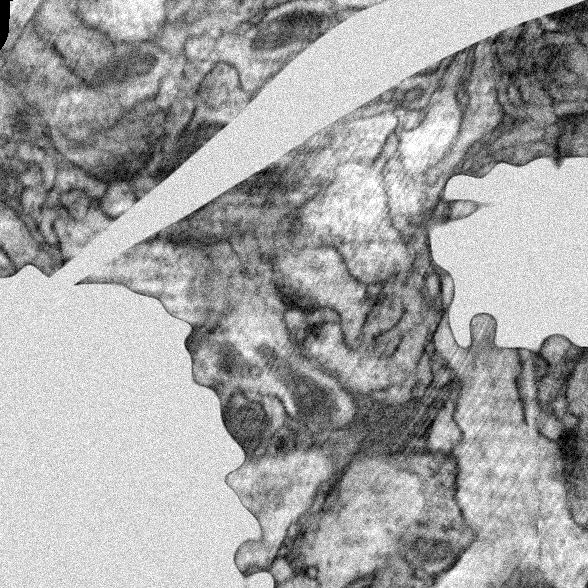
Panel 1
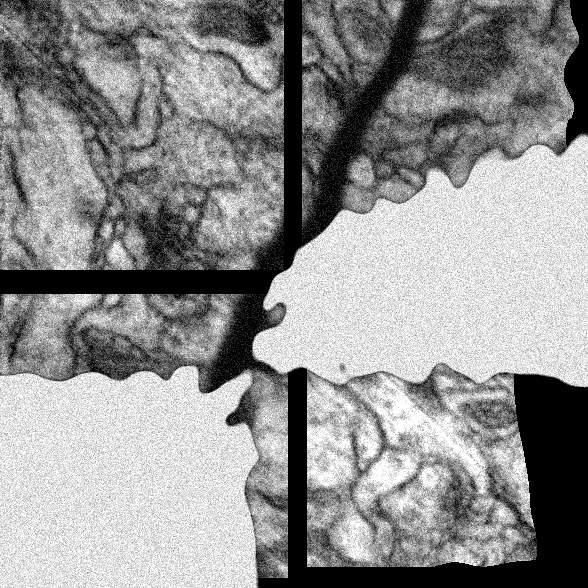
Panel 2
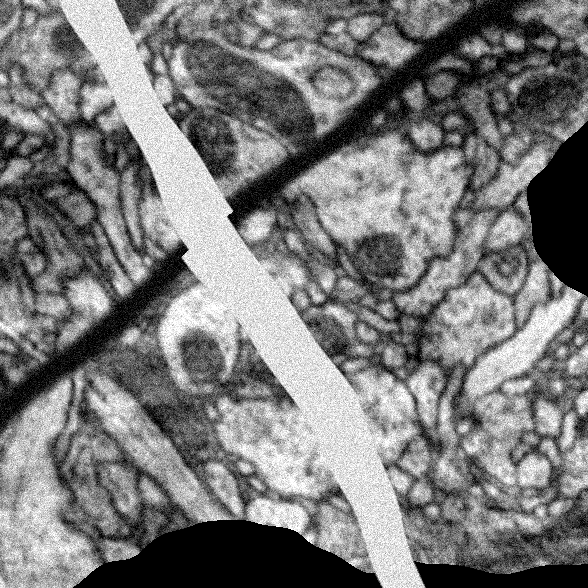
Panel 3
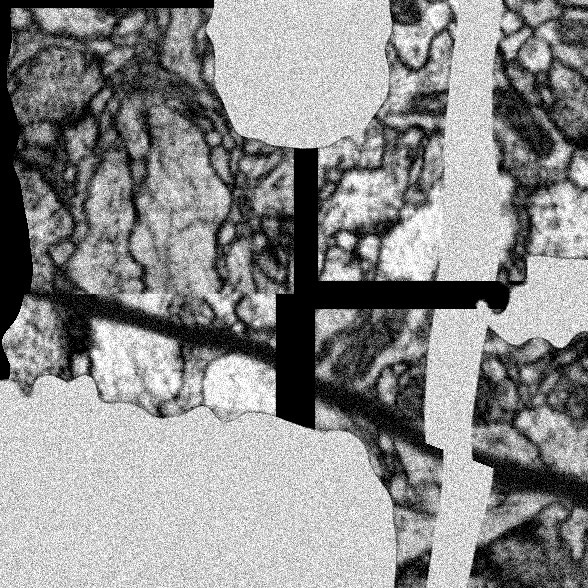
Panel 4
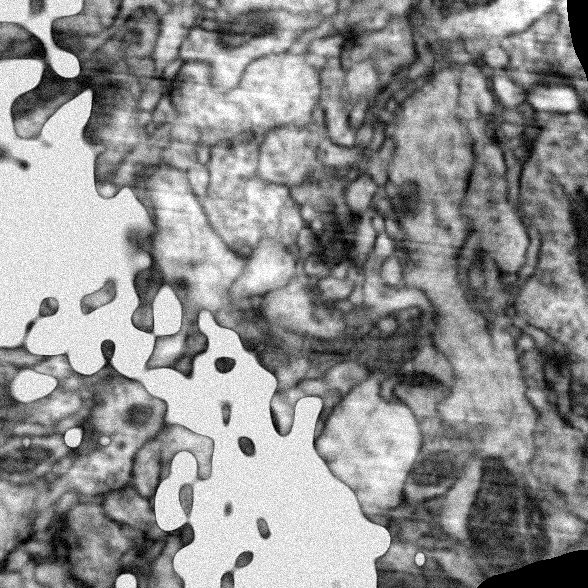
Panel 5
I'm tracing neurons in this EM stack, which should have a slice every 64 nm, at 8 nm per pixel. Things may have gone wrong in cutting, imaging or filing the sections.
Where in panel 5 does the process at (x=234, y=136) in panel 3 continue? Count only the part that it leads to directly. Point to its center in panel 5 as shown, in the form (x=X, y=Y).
(x=285, y=158)

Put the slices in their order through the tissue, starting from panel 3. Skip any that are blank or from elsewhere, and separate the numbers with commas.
3, 1, 4, 2, 5

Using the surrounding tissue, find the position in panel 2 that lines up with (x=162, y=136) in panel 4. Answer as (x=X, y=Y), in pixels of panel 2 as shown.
(x=38, y=123)

